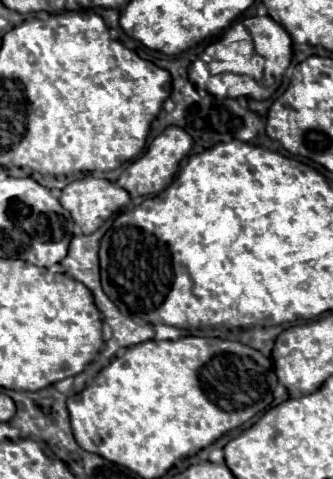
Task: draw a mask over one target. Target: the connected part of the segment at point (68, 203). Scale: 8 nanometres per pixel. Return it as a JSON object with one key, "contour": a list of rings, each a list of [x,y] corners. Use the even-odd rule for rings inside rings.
{"contour":[[[85,176],[63,188],[59,198],[83,234],[95,232],[111,214],[129,204],[129,194],[105,178]]]}

